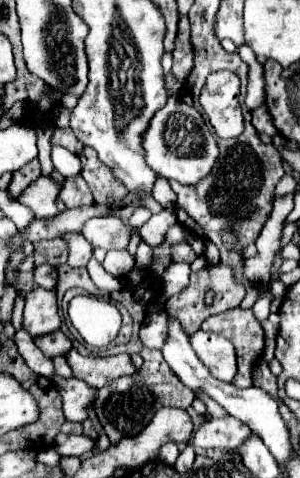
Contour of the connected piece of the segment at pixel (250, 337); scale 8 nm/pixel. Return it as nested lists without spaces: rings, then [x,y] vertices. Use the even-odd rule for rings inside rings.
[[[235,307],[227,313],[209,317],[203,321],[203,331],[219,333],[227,337],[237,351],[237,375],[233,385],[249,387],[251,385],[251,369],[263,351],[263,327],[255,319],[251,309]]]

